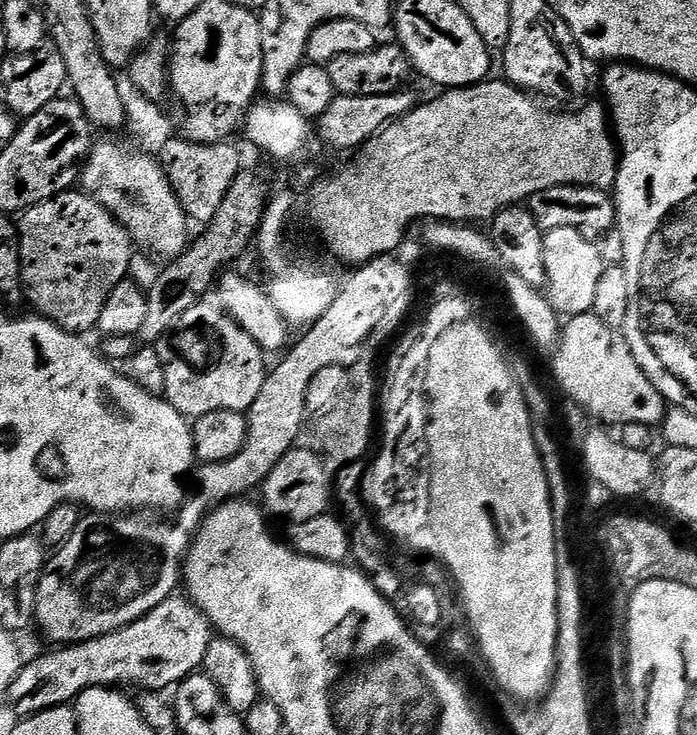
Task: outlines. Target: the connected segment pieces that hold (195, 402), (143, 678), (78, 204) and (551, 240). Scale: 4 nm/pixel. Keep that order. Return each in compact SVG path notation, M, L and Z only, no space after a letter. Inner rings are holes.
M201 302L186 310L158 343L162 370L166 370L164 396L168 403L174 406L174 410L189 418L215 412L247 413L254 398L258 398L258 390L262 390L262 382L266 375L266 353L258 346L258 342L254 342L254 338L250 338L246 330L237 326L227 312L215 303L212 304Z
M169 598L154 606L150 614L117 632L60 646L55 649L57 652L48 652L37 660L29 659L10 682L2 700L8 703L16 718L23 718L71 705L88 688L123 686L125 689L163 693L164 688L181 684L186 677L201 671L208 643L214 639L214 634L195 607L176 599Z
M80 190L61 192L59 196L29 208L19 217L18 231L22 292L36 307L33 309L68 332L88 334L84 332L93 331L102 314L102 306L106 306L106 298L114 286L129 275L134 241L128 231L98 201Z
M570 226L544 232L544 261L548 274L546 297L561 317L581 316L591 312L594 306L598 281L606 265L601 245L591 238L587 231Z

